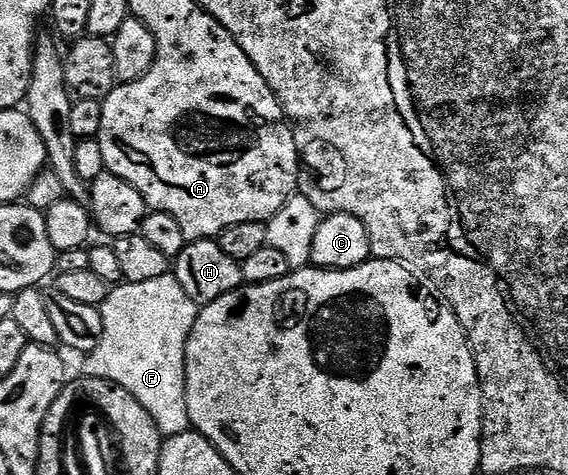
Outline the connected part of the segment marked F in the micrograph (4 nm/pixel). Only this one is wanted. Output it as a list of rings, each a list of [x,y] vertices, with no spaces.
[[[168,273],[159,276],[159,280],[143,280],[143,284],[122,281],[120,284],[114,285],[110,289],[107,300],[99,309],[103,320],[103,336],[97,347],[84,359],[84,373],[90,378],[102,378],[127,388],[127,392],[131,392],[131,396],[135,396],[135,400],[139,400],[139,404],[143,404],[143,408],[147,408],[147,412],[151,412],[151,420],[155,420],[155,424],[160,428],[165,438],[182,434],[183,431],[190,429],[191,423],[187,412],[187,396],[185,395],[185,345],[191,336],[191,328],[195,328],[199,304],[195,300],[191,300],[191,296],[187,296],[187,292],[183,292],[183,284],[179,284],[177,277],[172,273]]]

